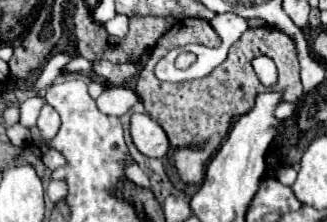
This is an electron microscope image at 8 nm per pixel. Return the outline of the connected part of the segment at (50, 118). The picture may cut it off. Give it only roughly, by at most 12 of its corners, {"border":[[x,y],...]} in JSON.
{"border":[[43,104],[37,128],[47,144],[59,130],[59,114]]}

